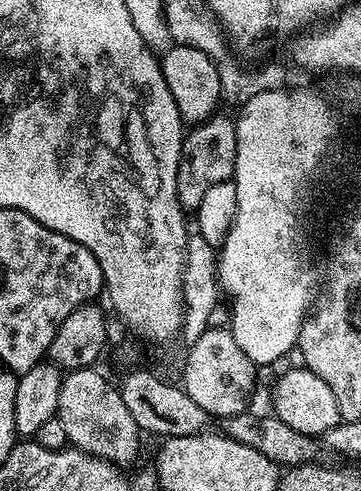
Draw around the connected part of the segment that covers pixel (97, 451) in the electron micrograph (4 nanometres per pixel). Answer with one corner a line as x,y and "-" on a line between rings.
94,367
77,368
62,377
56,415
72,447
116,464
124,464
136,456
141,431
125,406
120,389
97,371

